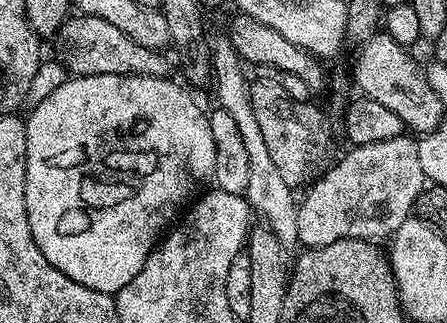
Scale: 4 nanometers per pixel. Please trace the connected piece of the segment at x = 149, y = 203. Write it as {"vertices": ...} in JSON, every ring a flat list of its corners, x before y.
{"vertices":[[96,74,68,77,62,85,58,85,58,89,54,89,54,93,50,93,50,97,46,97,46,101,35,104,31,108,32,112,26,115,24,125,26,193,24,196,26,217,30,221,30,233,38,249,42,249,42,257,46,257,46,261,50,261,54,269,66,273,70,281,78,281,78,285,86,285,86,289,115,296,116,292,130,285,130,281,134,281,134,277,142,273,142,265,146,265,148,254,155,249,157,243,161,242,162,236,173,226,174,220,185,210,189,200,197,194,196,186,212,179,214,136,210,134,208,115,178,84,172,82,171,78,162,79,145,75]]}

